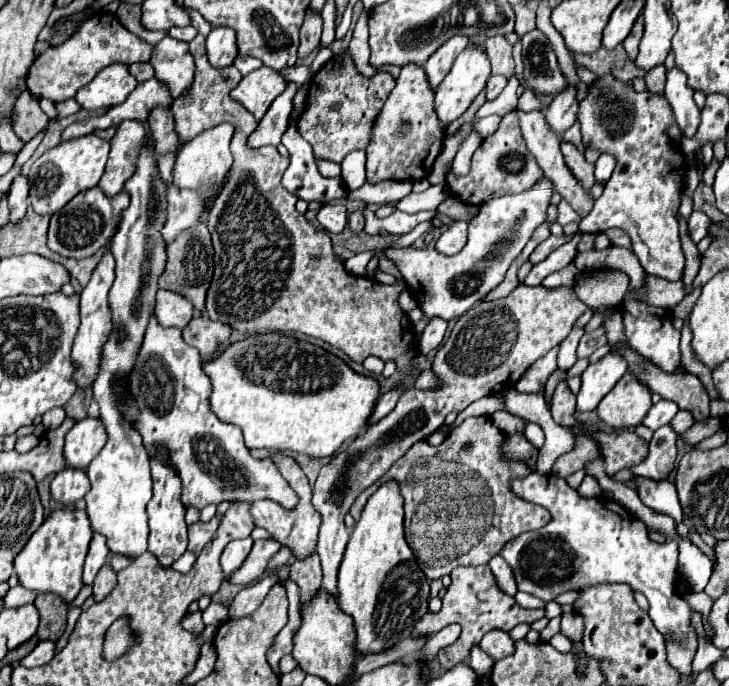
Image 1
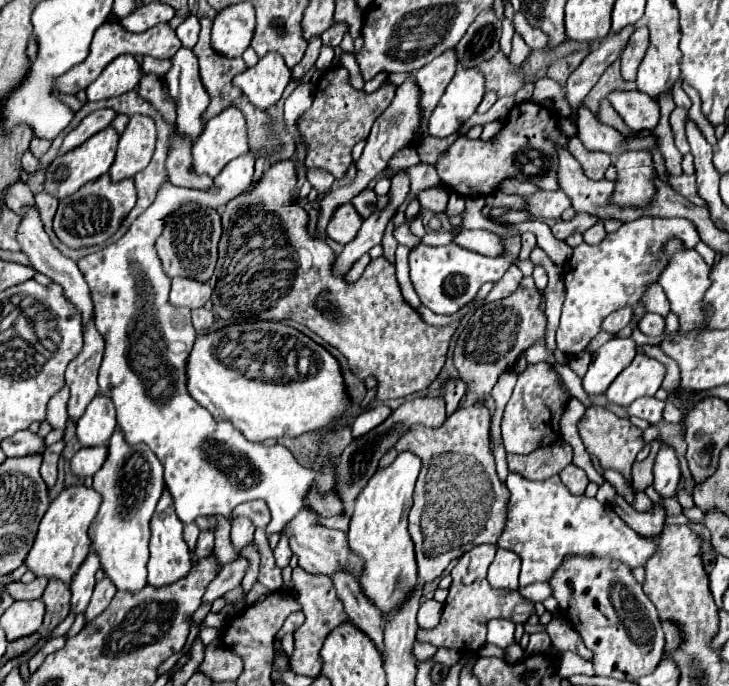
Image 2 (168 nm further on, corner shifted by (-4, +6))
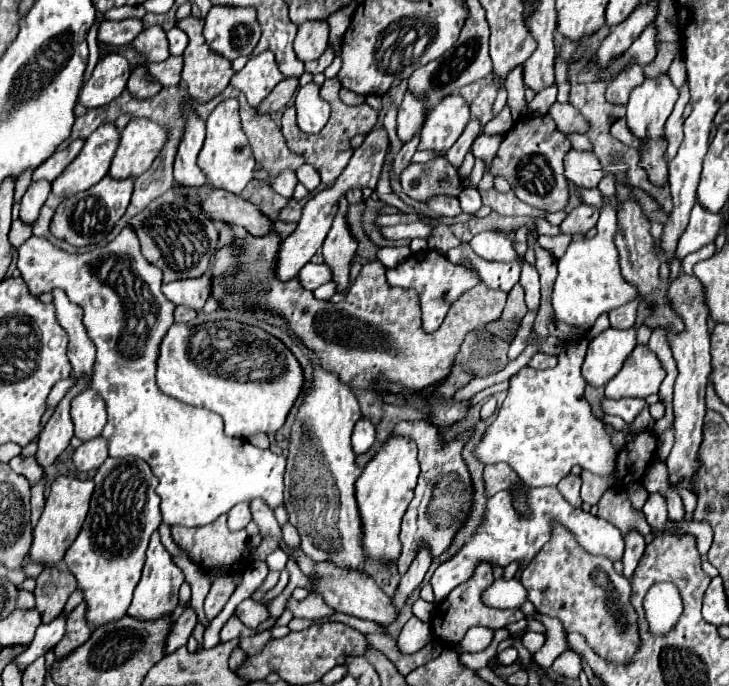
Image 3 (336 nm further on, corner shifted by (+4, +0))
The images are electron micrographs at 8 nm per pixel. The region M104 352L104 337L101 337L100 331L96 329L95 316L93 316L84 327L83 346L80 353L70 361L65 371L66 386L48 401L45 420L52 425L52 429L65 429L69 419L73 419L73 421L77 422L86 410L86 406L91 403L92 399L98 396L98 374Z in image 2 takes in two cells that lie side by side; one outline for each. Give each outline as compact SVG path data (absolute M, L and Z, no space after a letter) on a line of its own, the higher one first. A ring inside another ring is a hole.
M95 316L83 330L83 346L80 353L70 361L65 371L66 386L69 388L69 419L77 422L86 406L99 394L98 374L105 352L104 337L95 326Z
M64 386L54 397L50 398L46 408L45 420L52 425L52 429L65 429L68 416L69 388Z

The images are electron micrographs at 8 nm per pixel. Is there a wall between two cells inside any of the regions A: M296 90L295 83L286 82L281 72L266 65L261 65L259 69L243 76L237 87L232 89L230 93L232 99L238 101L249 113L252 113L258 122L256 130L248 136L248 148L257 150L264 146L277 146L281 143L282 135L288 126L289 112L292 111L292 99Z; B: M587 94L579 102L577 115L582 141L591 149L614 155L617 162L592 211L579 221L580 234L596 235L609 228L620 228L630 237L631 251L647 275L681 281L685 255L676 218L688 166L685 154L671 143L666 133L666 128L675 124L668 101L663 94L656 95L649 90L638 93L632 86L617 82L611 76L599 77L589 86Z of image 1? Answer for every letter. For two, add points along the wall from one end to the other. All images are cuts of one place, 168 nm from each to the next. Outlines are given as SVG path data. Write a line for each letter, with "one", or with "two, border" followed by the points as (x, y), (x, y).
A: two, border (287, 82), (284, 90), (269, 105), (259, 122)
B: one

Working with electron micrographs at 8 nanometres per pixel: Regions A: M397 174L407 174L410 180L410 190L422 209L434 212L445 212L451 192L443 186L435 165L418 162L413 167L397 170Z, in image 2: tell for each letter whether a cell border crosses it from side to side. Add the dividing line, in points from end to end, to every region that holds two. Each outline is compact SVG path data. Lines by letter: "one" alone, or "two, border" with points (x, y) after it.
A: two, border (442, 185), (435, 184), (424, 188), (416, 196)

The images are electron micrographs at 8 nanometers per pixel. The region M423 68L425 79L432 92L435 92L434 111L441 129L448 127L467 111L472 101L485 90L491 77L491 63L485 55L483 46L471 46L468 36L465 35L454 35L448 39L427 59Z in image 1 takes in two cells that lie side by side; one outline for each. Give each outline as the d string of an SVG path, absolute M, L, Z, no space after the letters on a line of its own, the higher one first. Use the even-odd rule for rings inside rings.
M454 35L427 59L423 68L425 79L428 81L432 92L436 92L440 83L444 82L446 75L452 70L456 57L463 54L468 44L468 36Z
M468 44L463 54L456 57L452 70L446 75L444 82L440 83L435 92L434 111L439 121L439 127L445 129L454 120L467 111L472 101L479 93L485 90L488 79L491 77L491 63L485 55L483 46Z

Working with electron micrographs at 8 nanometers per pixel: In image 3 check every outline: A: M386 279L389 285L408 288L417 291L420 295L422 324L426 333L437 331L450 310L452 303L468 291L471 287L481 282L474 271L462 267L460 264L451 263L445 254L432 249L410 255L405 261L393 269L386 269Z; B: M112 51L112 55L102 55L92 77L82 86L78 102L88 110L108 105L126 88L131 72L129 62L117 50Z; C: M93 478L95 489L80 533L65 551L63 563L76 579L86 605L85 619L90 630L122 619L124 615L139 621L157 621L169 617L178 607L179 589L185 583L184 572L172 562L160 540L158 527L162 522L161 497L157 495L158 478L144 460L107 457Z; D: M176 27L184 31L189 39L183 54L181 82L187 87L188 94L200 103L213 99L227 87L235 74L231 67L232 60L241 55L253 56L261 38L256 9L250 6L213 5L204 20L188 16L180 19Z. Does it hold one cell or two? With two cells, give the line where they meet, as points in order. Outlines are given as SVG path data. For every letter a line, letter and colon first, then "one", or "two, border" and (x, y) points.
A: one
B: one
C: two, border (157, 529), (149, 538), (143, 567), (127, 607), (127, 614)
D: two, border (204, 20), (202, 34), (205, 42), (230, 62)

